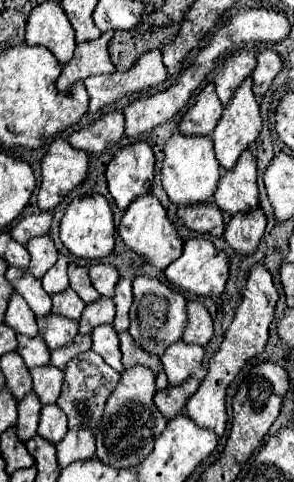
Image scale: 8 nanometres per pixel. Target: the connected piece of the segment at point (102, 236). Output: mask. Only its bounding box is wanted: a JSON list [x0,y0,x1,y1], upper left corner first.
[60,195,114,259]

